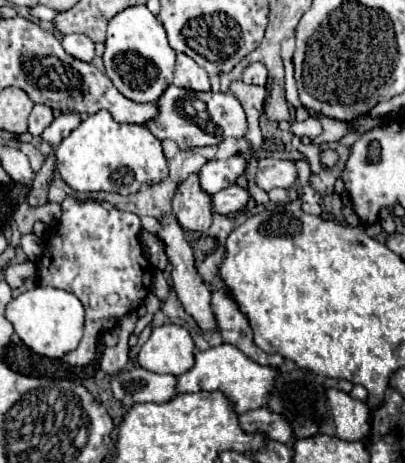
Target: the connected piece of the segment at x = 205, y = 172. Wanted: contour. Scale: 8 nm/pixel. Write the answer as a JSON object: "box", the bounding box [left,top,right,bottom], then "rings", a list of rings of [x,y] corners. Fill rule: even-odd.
{"box":[198,156,246,194],"rings":[[[232,156],[226,160],[210,160],[198,172],[200,174],[200,186],[208,194],[216,194],[216,192],[228,188],[230,184],[234,184],[238,180],[238,176],[242,176],[244,170],[246,170],[246,158],[244,156]]]}

